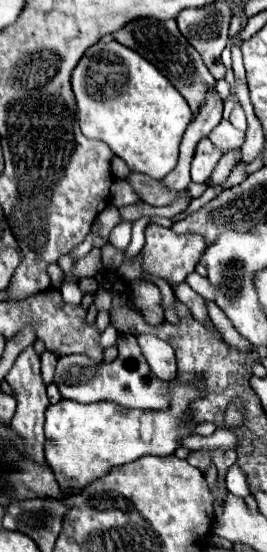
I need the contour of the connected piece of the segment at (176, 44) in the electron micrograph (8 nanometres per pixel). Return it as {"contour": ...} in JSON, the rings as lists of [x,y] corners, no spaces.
{"contour":[[[138,18],[134,22],[124,24],[112,36],[122,46],[132,48],[140,56],[144,56],[148,62],[152,62],[176,86],[176,90],[186,98],[192,112],[196,114],[196,108],[200,108],[200,104],[204,104],[204,88],[212,88],[212,84],[216,84],[216,80],[212,78],[212,74],[204,66],[200,54],[180,34],[180,30],[176,26],[176,20],[160,22],[160,20],[154,20],[154,18]]]}

